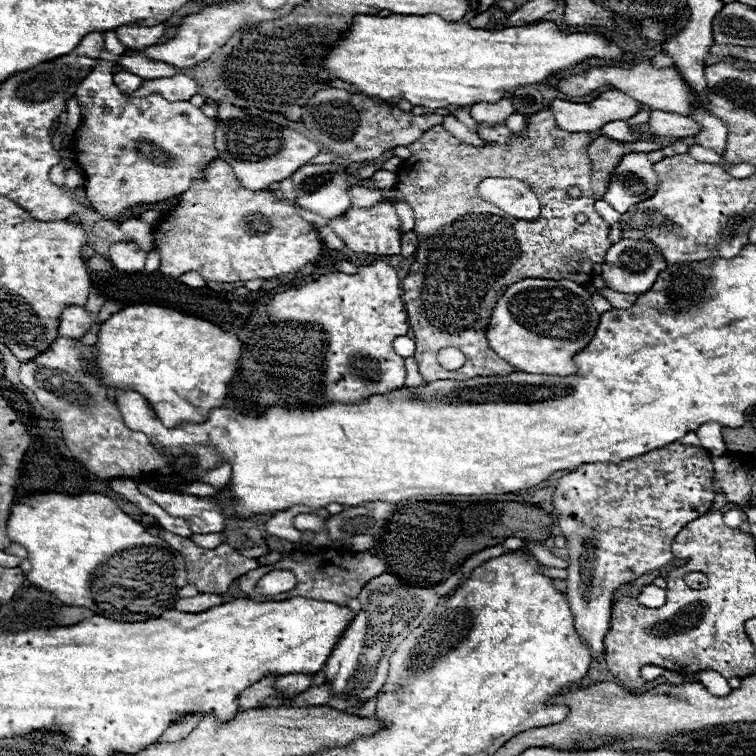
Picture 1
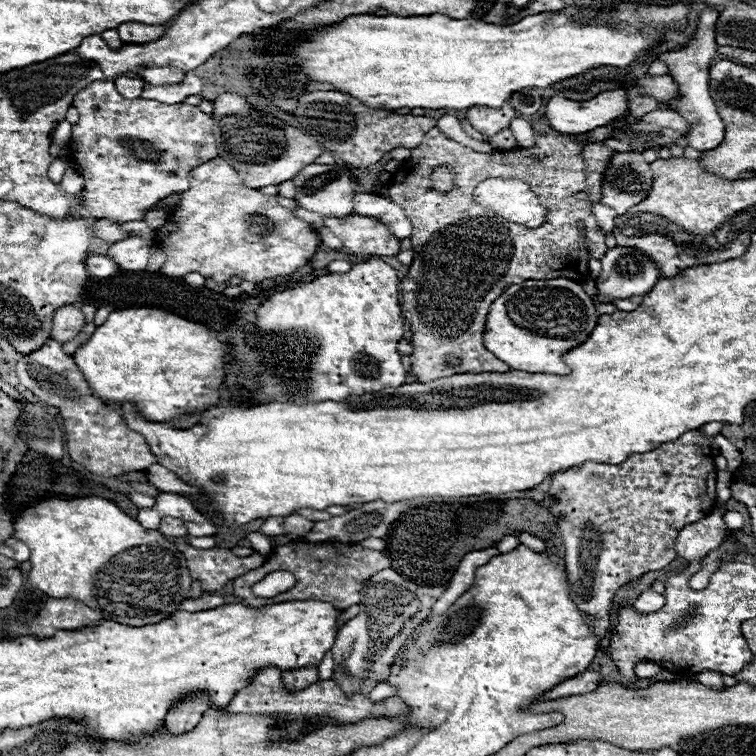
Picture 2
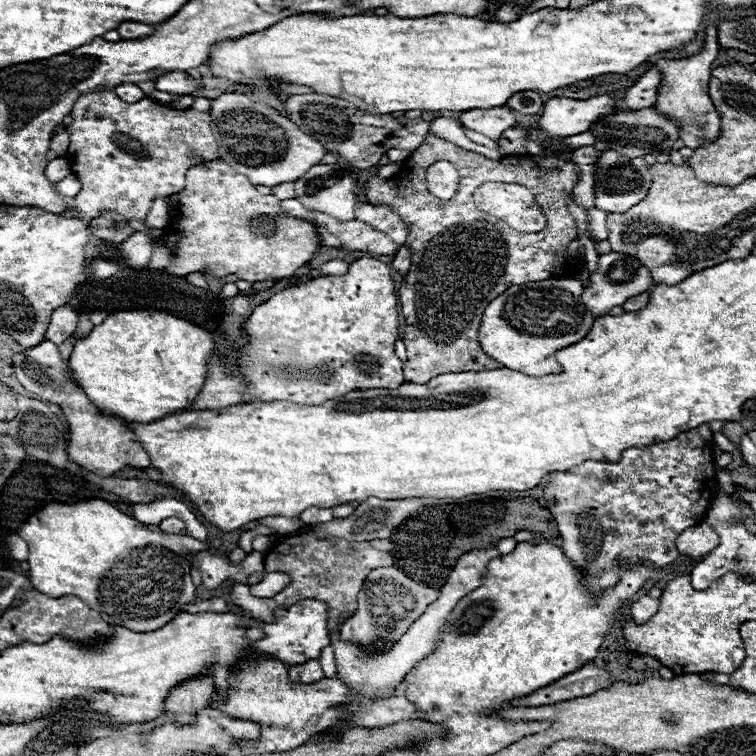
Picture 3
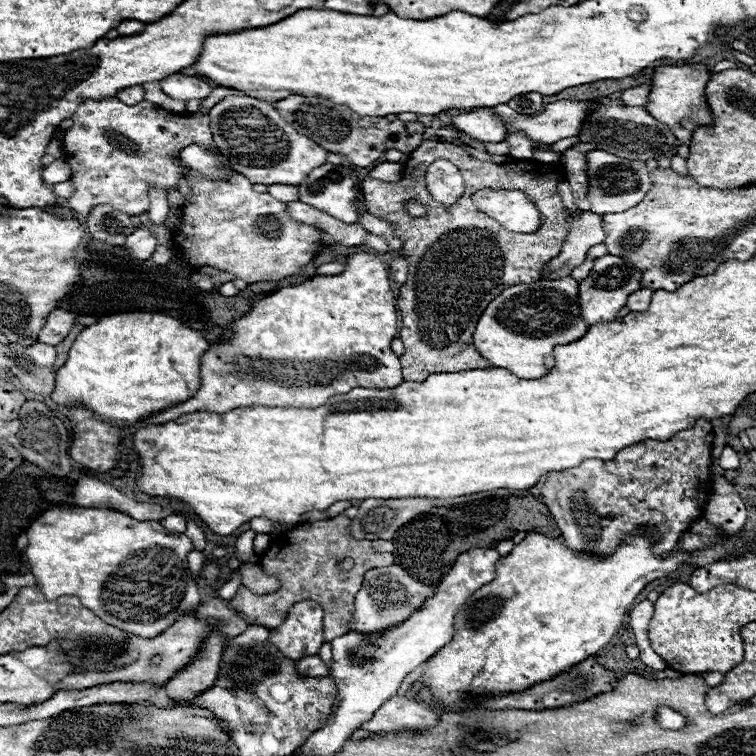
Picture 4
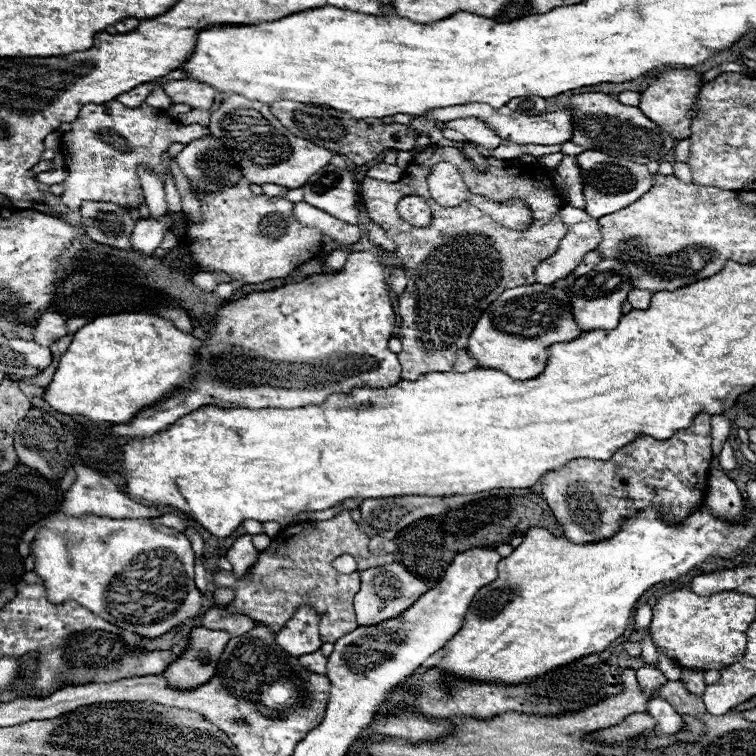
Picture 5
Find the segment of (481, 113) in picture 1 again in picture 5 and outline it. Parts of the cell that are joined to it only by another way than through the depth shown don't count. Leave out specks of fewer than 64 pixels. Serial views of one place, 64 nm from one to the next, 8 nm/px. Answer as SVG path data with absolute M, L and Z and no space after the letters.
M480 118L452 120L452 122L446 122L446 128L452 128L452 130L458 130L458 132L466 134L466 138L472 144L480 144L480 146L484 146L488 150L494 150L502 142L502 138Z

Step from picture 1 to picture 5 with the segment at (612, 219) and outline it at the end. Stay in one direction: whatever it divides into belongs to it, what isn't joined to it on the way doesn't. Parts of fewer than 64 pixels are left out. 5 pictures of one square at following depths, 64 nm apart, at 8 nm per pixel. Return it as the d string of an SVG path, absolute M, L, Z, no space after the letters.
M564 206L560 218L568 226L568 234L560 242L558 252L536 268L536 282L540 284L554 284L556 280L570 276L582 262L584 254L594 250L602 240L598 220L588 216L586 210Z

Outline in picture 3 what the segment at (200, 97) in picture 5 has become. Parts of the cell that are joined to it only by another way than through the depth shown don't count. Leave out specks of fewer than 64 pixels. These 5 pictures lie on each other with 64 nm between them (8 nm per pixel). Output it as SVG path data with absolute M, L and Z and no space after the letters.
M174 70L174 72L164 72L154 78L154 86L162 92L170 94L196 94L202 90L200 84L196 84L186 72Z

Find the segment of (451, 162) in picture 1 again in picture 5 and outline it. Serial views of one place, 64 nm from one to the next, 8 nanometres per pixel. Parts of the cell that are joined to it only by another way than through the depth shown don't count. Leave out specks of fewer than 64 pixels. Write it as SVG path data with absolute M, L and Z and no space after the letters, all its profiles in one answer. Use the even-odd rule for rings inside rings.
M428 144L428 146L420 148L420 150L414 154L414 158L410 160L410 166L404 170L404 176L402 176L400 182L386 184L386 182L380 182L380 180L364 178L364 182L362 182L362 200L364 200L364 206L366 206L368 216L370 216L374 222L378 222L380 226L384 226L386 232L388 232L388 236L392 236L392 240L396 242L396 246L398 246L396 254L398 254L400 264L404 266L404 270L406 270L406 274L408 274L408 286L406 286L406 290L398 296L398 314L400 314L400 318L402 318L402 326L400 326L400 330L398 330L398 338L400 338L400 342L402 342L402 352L398 354L398 360L400 360L400 364L402 364L402 380L418 380L420 376L424 376L424 374L428 374L428 372L468 372L468 370L478 368L478 366L480 366L478 360L472 358L472 356L468 354L466 346L468 346L468 338L470 338L470 334L472 334L472 328L476 326L476 322L478 322L478 318L482 316L482 312L484 312L484 310L486 310L486 308L488 308L488 306L490 306L490 304L492 304L492 302L494 302L506 288L512 288L512 286L524 286L524 284L534 284L534 282L536 282L534 268L536 268L542 260L550 258L550 256L558 250L560 240L566 236L566 226L560 222L560 208L564 206L564 202L562 202L560 194L558 194L556 188L554 188L554 182L552 182L552 176L550 176L550 172L548 172L548 168L538 166L538 164L520 164L520 166L510 166L510 168L494 168L494 166L488 166L484 172L478 172L478 170L474 168L474 164L470 164L470 162L464 158L464 154L462 154L458 148L452 148L452 146L436 146L436 144ZM442 160L452 162L452 164L460 170L460 174L462 174L462 178L464 178L464 182L466 182L466 186L468 186L468 190L470 190L472 194L482 194L482 196L488 196L488 198L492 198L492 200L522 198L524 202L528 202L528 206L530 206L530 210L532 210L532 214L534 214L534 216L532 216L532 228L528 228L526 232L516 232L516 230L508 230L508 228L504 228L504 226L498 226L488 214L474 212L474 206L472 206L470 202L462 202L460 206L454 206L454 208L432 206L432 202L430 202L430 192L428 192L428 186L426 186L426 176L428 176L428 172L430 172L430 168L432 168L434 164L442 162ZM404 196L422 196L424 200L430 202L430 208L432 208L432 222L430 222L428 226L416 228L416 226L410 226L408 222L404 222L404 220L398 216L398 202L400 202Z

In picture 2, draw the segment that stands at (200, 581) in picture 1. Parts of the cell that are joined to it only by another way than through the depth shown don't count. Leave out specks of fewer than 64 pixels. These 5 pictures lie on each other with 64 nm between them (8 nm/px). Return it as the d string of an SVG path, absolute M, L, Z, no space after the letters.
M166 536L170 542L176 544L176 548L186 556L190 578L198 580L202 590L206 592L218 592L222 590L230 580L260 568L264 564L264 556L252 554L248 558L234 556L230 548L212 548L212 550L200 550L192 548L186 538L180 536Z

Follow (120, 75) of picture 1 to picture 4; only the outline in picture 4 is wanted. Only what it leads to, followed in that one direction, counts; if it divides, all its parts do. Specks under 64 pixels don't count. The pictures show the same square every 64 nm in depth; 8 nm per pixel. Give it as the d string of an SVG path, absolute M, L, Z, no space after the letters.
M130 86L130 88L124 88L124 90L120 90L120 92L116 94L116 98L122 100L124 104L134 106L134 104L138 104L138 102L144 100L144 88L142 88L142 86Z

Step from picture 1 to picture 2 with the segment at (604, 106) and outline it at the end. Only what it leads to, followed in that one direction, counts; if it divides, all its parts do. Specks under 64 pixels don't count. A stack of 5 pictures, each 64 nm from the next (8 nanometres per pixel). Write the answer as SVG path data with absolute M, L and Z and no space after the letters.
M626 90L602 92L588 102L574 102L560 96L550 98L546 104L546 118L550 126L566 134L584 134L612 120L630 114Z

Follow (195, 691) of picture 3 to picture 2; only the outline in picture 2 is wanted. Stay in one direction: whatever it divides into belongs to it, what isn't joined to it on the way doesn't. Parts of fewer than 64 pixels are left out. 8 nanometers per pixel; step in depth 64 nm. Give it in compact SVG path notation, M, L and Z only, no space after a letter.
M204 694L192 696L192 698L184 698L176 706L172 706L172 710L166 716L168 734L180 736L180 734L190 732L192 728L196 728L196 724L200 722L202 714L208 708L210 708L208 706L208 696L204 696Z

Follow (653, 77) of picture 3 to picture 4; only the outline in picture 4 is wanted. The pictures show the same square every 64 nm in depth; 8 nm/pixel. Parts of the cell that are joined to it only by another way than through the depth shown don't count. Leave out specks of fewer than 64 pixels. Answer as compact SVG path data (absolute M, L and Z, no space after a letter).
M646 80L644 84L636 86L636 88L630 88L630 90L624 90L622 92L622 102L626 106L644 106L646 100L648 100L648 94L650 94L650 86L652 82Z

